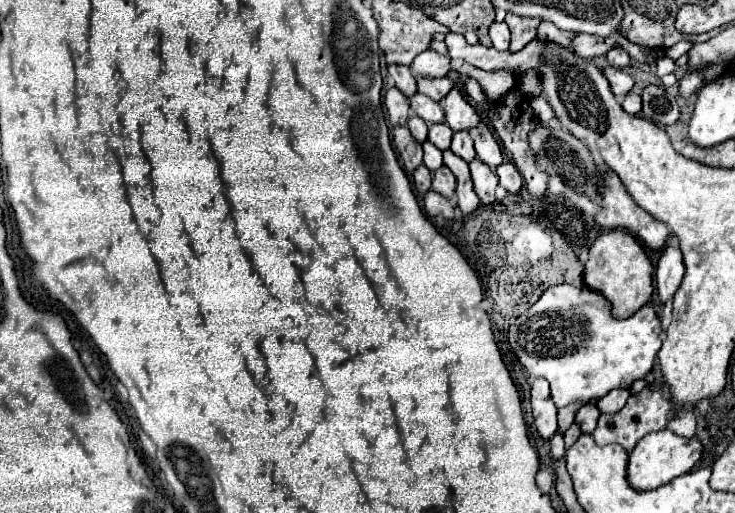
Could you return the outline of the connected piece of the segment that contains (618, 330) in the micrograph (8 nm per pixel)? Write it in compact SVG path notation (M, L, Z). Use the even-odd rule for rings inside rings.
M555 285L549 287L541 299L531 305L529 311L519 315L515 323L509 327L509 345L515 351L519 363L527 369L527 373L537 379L545 377L551 385L551 397L557 407L565 407L573 401L595 401L605 397L609 391L621 387L629 389L635 379L641 379L651 371L657 351L661 349L661 321L655 311L645 305L635 315L627 319L611 317L611 305L599 293L583 287L577 289L573 285Z

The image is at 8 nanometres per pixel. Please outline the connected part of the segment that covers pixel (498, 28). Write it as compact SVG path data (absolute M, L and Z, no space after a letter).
M499 21L491 23L491 27L489 27L489 37L491 37L493 47L495 47L497 51L507 51L507 47L509 47L509 27L507 27L505 21L503 21L503 23L499 23Z

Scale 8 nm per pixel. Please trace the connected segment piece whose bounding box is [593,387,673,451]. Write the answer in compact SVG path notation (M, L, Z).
M643 389L637 395L631 395L627 399L627 405L613 415L601 415L599 417L599 425L593 431L593 439L597 441L597 445L609 445L609 443L617 443L623 445L627 451L631 451L637 441L641 437L645 437L647 433L665 429L667 423L671 421L671 413L673 413L673 405L669 403L667 397L663 397L659 391L651 391L651 389Z

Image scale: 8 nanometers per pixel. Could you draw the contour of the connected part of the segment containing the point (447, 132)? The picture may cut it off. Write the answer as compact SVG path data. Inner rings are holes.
M441 123L441 125L431 125L431 127L429 127L429 141L431 141L439 151L449 149L451 137L453 137L453 131L451 131L449 125L445 125L445 123Z

